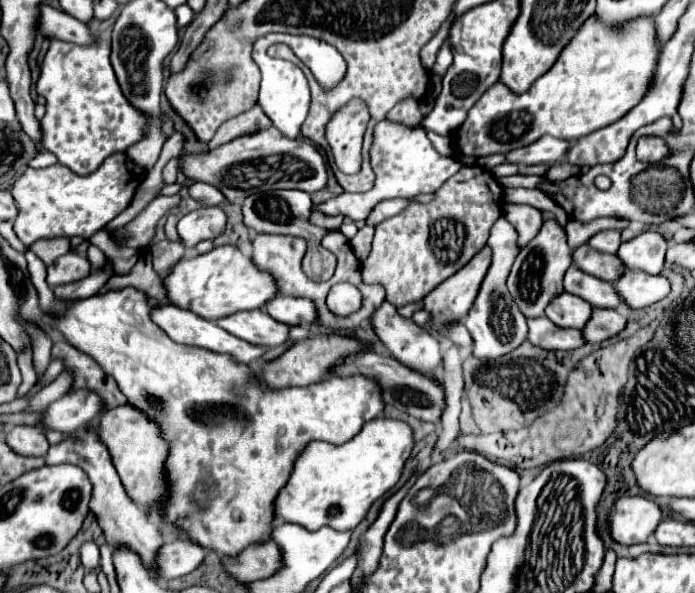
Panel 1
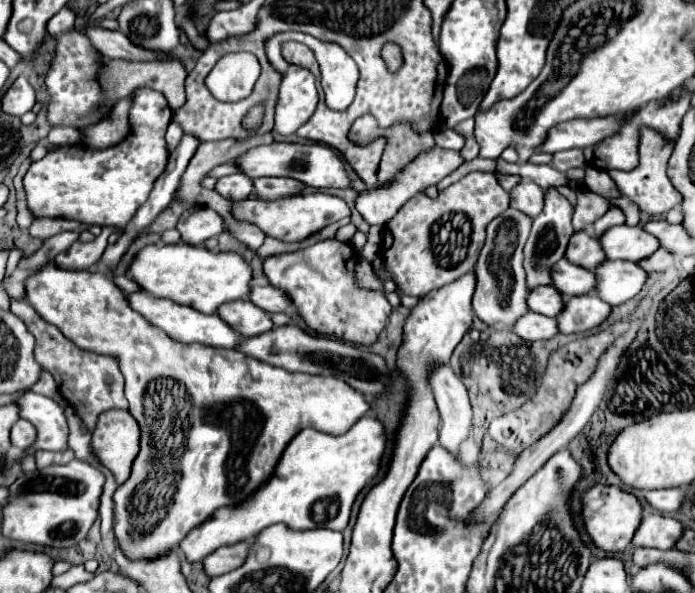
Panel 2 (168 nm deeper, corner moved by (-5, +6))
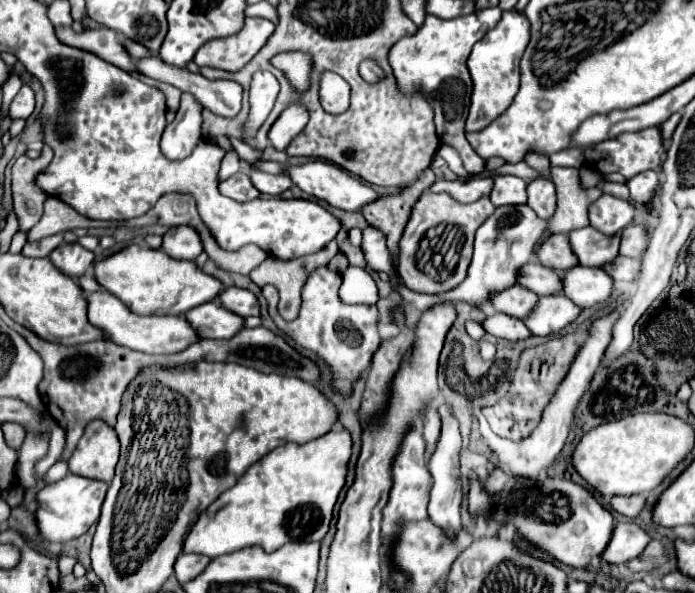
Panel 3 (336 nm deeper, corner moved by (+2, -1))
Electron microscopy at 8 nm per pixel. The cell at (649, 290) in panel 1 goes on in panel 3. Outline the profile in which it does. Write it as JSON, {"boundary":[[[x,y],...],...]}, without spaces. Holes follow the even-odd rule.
{"boundary":[[[574,266],[562,274],[562,292],[576,306],[588,308],[604,302],[612,292],[612,278],[600,268]]]}

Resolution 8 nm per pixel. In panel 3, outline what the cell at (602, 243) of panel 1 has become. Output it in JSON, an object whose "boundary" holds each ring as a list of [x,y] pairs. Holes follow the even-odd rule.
{"boundary":[[[604,194],[598,202],[592,204],[590,224],[604,234],[614,234],[626,228],[634,220],[634,214],[636,208],[632,206],[632,202],[616,198],[612,194]]]}

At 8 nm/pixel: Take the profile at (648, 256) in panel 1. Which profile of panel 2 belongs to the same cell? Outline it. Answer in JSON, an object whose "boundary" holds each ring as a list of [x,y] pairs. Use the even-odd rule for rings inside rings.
{"boundary":[[[641,225],[611,227],[611,231],[607,231],[599,241],[607,259],[625,259],[635,263],[649,259],[659,249],[659,239],[647,233]]]}

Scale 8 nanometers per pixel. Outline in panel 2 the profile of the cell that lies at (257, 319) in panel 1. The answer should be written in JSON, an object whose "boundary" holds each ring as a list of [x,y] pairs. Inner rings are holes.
{"boundary":[[[235,301],[235,303],[225,303],[219,307],[221,319],[235,327],[245,337],[257,337],[267,331],[271,331],[275,325],[271,321],[271,315],[267,311],[261,311],[253,301]]]}

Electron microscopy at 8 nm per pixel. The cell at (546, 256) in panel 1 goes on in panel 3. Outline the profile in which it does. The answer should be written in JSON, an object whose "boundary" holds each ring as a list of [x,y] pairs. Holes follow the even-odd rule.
{"boundary":[[[536,178],[528,184],[528,206],[540,214],[540,218],[550,218],[556,208],[556,190],[552,180]]]}

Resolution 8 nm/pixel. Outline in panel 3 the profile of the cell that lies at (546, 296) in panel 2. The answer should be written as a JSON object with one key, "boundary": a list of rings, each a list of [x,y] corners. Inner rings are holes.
{"boundary":[[[514,284],[502,292],[492,292],[488,300],[496,312],[524,320],[524,314],[532,310],[534,302],[538,302],[538,296],[530,290],[524,290],[520,284]]]}

